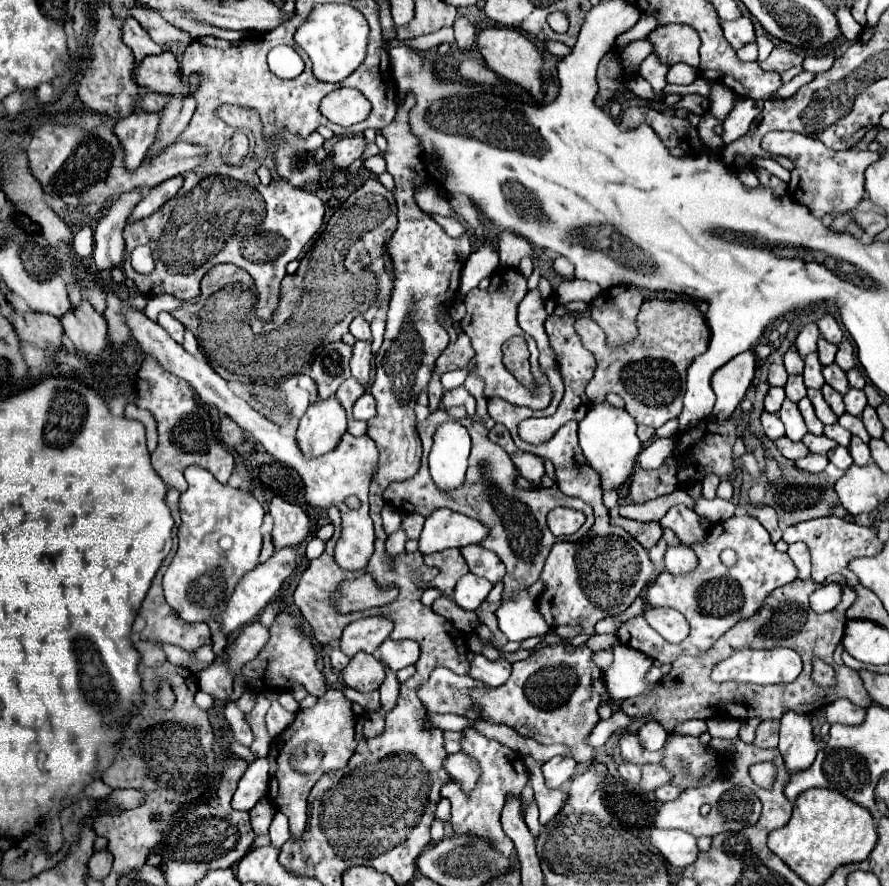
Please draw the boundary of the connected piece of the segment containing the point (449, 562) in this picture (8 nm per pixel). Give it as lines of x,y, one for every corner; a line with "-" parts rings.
458,548
442,550
438,554
426,554
424,556
424,564
426,566
438,566
440,574
432,582
424,582
422,576
418,572
414,572
414,584
416,586
424,586
424,588
436,588
446,598
452,598
454,586
456,586
458,578
468,572
466,560
462,558
462,554
460,554

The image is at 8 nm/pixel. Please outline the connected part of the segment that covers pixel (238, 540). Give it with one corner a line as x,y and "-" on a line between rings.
188,466
184,478
188,490
180,496
180,544
164,574
164,596
182,620
206,622
210,616
220,616
226,610
236,582
258,564
264,508
250,492
220,484
200,466

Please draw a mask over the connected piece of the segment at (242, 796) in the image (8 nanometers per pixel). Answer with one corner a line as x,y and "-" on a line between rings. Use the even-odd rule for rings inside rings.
258,758
248,766
248,770
242,776
238,790
232,798
232,806
236,810
250,810
258,800
262,800
266,796
268,778
270,778
270,774
268,774
270,766
268,764
270,764
268,758

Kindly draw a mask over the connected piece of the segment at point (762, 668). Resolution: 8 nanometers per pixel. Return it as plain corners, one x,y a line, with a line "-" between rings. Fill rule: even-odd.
790,648
772,650
742,650
722,660
712,670
712,680
722,682
754,682
778,684
794,682
802,672
802,660

